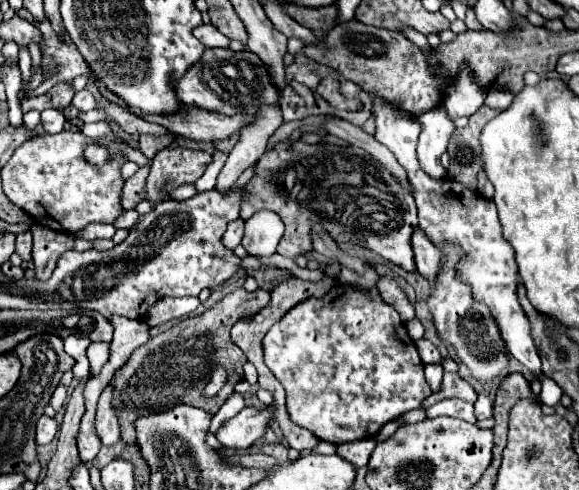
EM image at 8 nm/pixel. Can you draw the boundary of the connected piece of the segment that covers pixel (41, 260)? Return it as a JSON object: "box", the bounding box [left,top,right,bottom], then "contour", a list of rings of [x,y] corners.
{"box":[33,225,73,279],"contour":[[[33,225],[33,263],[35,263],[35,277],[37,279],[49,279],[57,259],[73,249],[73,237],[71,235],[61,235],[55,231],[49,231],[47,227]]]}

